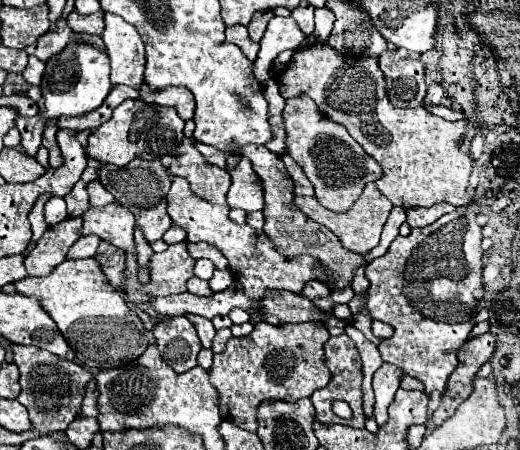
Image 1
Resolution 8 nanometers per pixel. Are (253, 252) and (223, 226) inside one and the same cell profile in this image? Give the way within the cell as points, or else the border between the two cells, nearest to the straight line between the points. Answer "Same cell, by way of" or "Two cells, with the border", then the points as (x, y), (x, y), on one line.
Same cell, by way of (233, 227)

